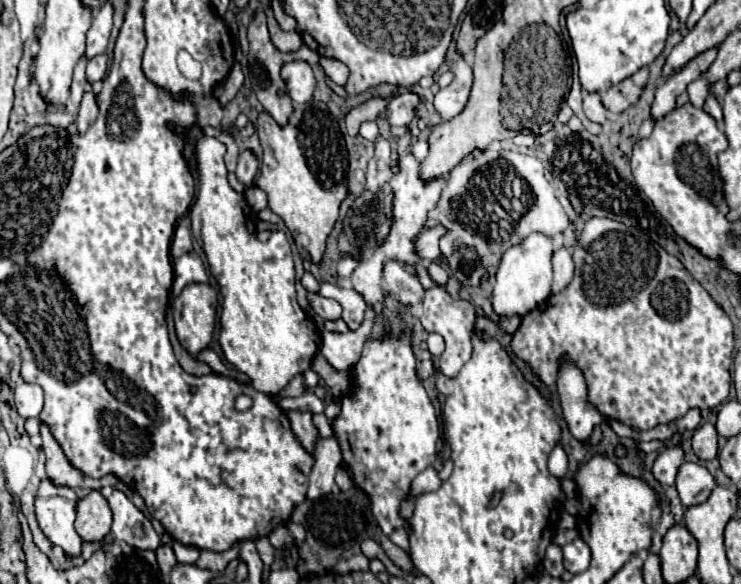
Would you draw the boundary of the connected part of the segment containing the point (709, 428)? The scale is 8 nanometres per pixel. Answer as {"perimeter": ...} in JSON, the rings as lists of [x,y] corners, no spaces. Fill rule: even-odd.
{"perimeter":[[[702,424],[692,438],[692,448],[694,454],[706,462],[706,460],[714,460],[716,452],[718,452],[718,432],[712,424]]]}

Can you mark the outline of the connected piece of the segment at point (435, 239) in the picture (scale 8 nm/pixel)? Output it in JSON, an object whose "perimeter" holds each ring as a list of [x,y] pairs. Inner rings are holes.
{"perimeter":[[[436,224],[432,228],[428,228],[420,238],[418,238],[418,244],[416,244],[416,250],[422,258],[430,258],[432,262],[440,262],[442,260],[442,254],[440,254],[440,238],[446,234],[446,230]]]}

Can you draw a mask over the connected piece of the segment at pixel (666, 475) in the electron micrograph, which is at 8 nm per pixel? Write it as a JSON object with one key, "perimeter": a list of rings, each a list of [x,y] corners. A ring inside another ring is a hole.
{"perimeter":[[[676,444],[676,446],[670,446],[670,448],[666,448],[664,452],[658,454],[658,458],[652,466],[652,472],[654,472],[654,476],[660,484],[672,486],[674,480],[676,480],[678,468],[682,464],[684,464],[684,450],[682,450],[680,444]]]}

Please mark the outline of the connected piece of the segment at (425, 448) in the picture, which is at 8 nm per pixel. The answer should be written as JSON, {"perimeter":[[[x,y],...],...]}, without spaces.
{"perimeter":[[[404,332],[400,338],[368,340],[364,344],[358,364],[352,368],[352,380],[356,380],[352,384],[354,390],[350,396],[342,398],[342,412],[338,420],[332,422],[332,430],[342,448],[342,462],[352,472],[354,484],[368,494],[372,502],[372,512],[386,536],[390,536],[392,530],[398,526],[408,528],[408,522],[398,516],[398,506],[408,496],[412,480],[422,470],[426,470],[432,460],[436,460],[436,442],[440,438],[434,406],[424,386],[420,384],[414,366],[416,360],[410,348],[410,332]]]}

